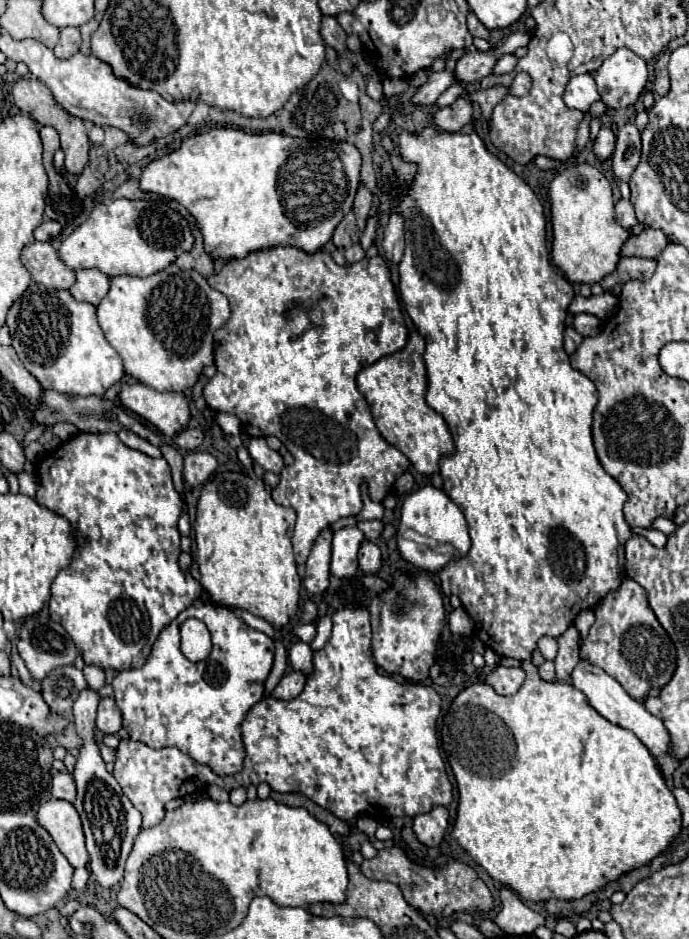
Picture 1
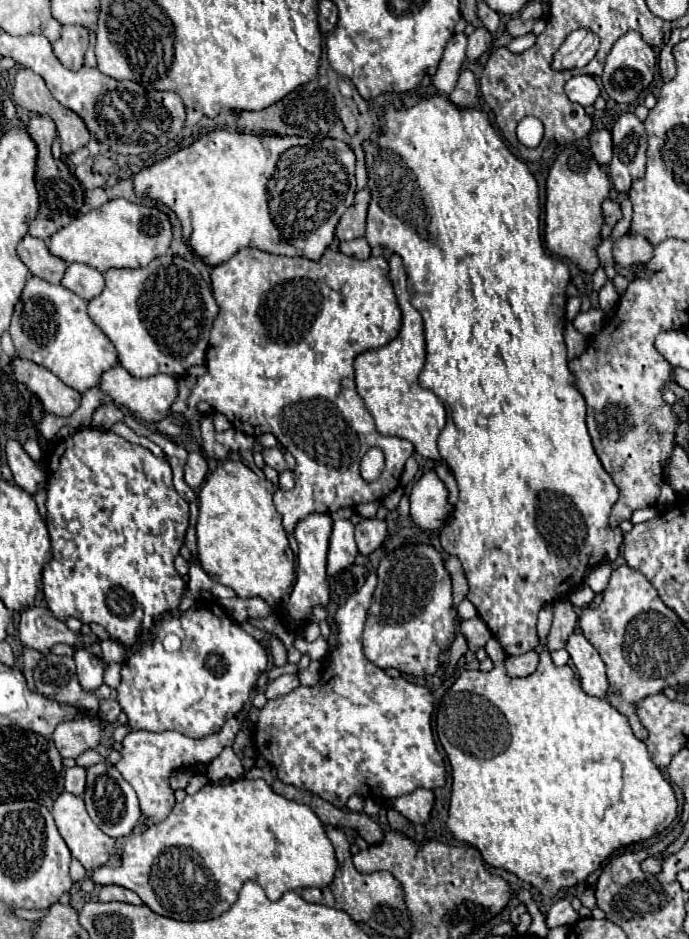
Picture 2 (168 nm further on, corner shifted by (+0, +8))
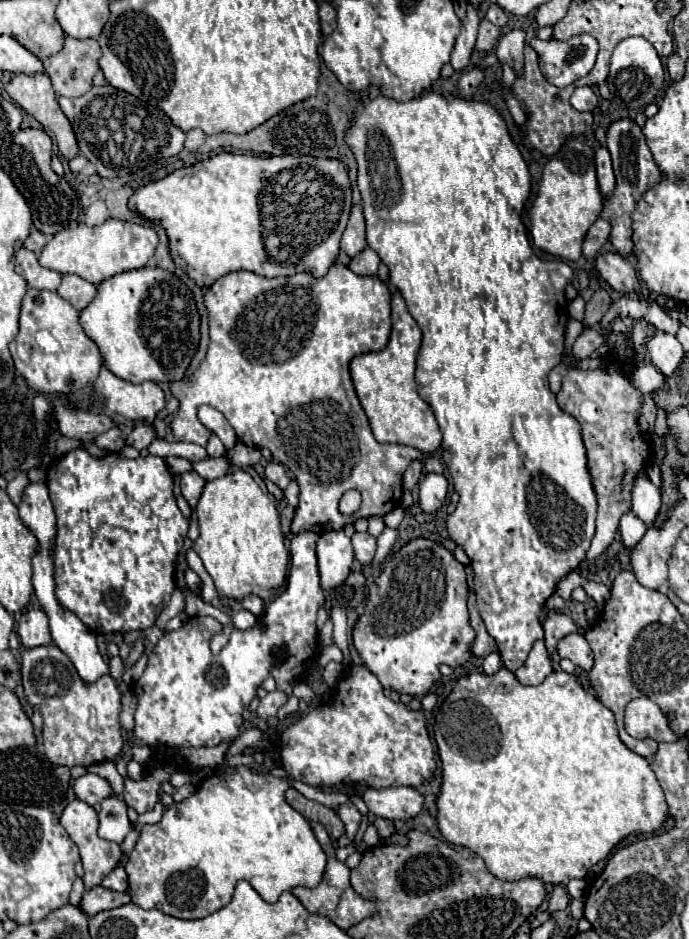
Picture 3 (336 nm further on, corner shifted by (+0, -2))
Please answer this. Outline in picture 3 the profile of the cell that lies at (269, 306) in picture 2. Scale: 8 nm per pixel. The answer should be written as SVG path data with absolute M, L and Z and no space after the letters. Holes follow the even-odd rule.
M334 262L324 278L314 278L312 274L306 274L306 272L294 274L294 276L288 276L288 278L264 278L264 276L258 276L254 272L248 272L248 270L238 270L238 272L230 272L226 276L218 278L210 286L210 290L206 292L204 300L206 300L206 308L210 312L210 346L208 346L208 354L206 354L204 362L192 374L190 382L180 380L180 382L172 382L170 384L172 394L180 400L180 410L174 416L174 420L172 420L174 438L180 442L192 442L206 447L209 437L207 437L207 429L203 429L203 425L197 417L197 411L198 406L208 404L208 406L220 410L226 416L226 420L234 428L238 440L242 440L246 446L268 448L276 462L286 464L286 468L290 468L294 472L296 482L300 486L300 502L296 506L296 514L294 514L292 524L290 524L290 532L292 534L300 534L304 530L312 530L316 534L322 534L322 532L328 530L328 524L334 530L340 530L346 524L356 522L358 518L384 516L390 510L394 510L400 504L400 500L402 500L402 474L404 474L404 470L408 468L408 464L412 460L422 460L424 454L420 450L412 448L412 446L380 444L380 442L376 442L376 438L372 436L368 418L366 418L366 414L364 414L364 410L362 410L362 406L358 402L358 396L356 396L352 380L350 380L350 360L354 356L360 356L360 354L366 354L366 352L378 352L378 350L382 350L388 344L388 338L390 338L390 292L388 292L386 282L382 282L378 276L358 276L358 274L350 272L350 268L340 264L340 262ZM352 488L362 494L362 504L360 504L360 508L354 514L346 516L346 514L342 514L338 510L338 502L340 502L342 494L346 490L352 490Z

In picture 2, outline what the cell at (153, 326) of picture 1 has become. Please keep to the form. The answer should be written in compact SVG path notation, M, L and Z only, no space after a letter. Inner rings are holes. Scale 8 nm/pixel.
M166 254L144 268L112 268L104 278L106 288L88 302L88 314L114 344L118 364L132 376L168 374L180 378L186 368L206 362L208 336L218 304L192 262Z

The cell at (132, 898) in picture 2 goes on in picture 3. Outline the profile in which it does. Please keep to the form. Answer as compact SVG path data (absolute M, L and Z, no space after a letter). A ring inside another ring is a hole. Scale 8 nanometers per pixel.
M94 886L90 892L84 892L80 908L88 916L96 916L102 910L112 910L112 908L124 906L128 902L130 902L128 892L112 892L112 890L104 890L100 886Z

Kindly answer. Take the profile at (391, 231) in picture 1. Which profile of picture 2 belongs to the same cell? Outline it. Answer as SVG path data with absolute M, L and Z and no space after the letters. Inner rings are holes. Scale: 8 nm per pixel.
M392 254L388 256L388 264L390 264L390 280L394 284L394 292L402 312L402 328L398 336L386 346L376 350L366 350L356 356L354 360L356 390L362 396L366 410L374 418L374 424L382 436L406 438L416 446L416 452L422 454L424 458L440 460L436 442L446 424L446 410L432 390L424 390L418 384L418 376L424 368L424 356L426 356L424 322L418 310L412 308L410 304L402 258Z

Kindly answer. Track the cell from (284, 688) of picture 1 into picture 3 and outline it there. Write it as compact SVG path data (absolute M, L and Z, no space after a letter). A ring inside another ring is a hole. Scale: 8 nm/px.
M282 690L268 692L268 694L260 700L258 710L256 710L256 716L262 718L262 720L266 720L268 716L274 716L274 714L276 714L276 712L278 712L286 702L288 702L288 698L290 698L290 694L282 692Z

